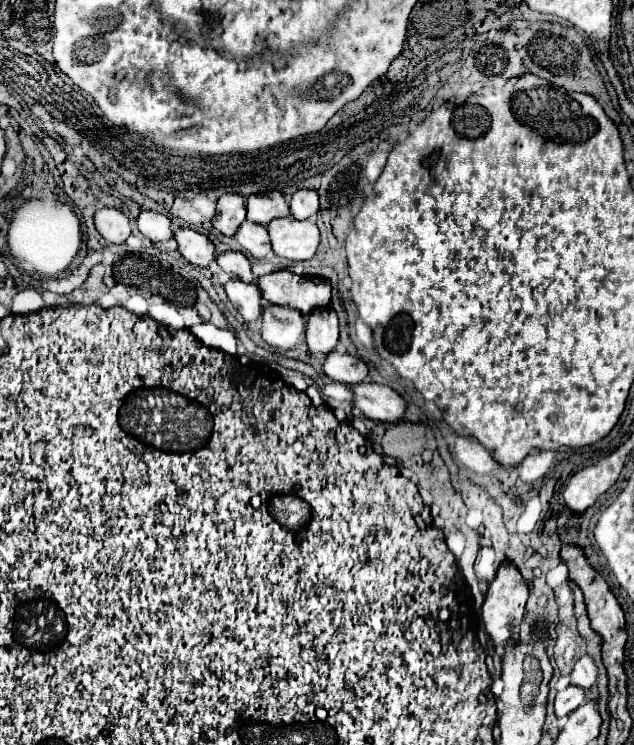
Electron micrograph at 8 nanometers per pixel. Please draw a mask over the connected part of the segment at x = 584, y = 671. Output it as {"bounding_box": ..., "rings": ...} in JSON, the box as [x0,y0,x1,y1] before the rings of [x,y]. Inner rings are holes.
{"bounding_box":[572,653,596,689],"rings":[[[582,653],[572,669],[572,685],[580,685],[584,689],[588,689],[592,683],[596,681],[596,665],[594,659],[588,653]]]}

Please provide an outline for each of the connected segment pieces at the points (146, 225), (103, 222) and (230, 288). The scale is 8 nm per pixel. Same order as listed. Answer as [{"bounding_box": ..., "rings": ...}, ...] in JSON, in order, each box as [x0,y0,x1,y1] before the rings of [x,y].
[{"bounding_box":[138,211,174,243],"rings":[[[142,211],[138,217],[138,229],[142,231],[144,237],[148,237],[154,243],[160,241],[170,241],[174,239],[174,223],[156,211]]]},{"bounding_box":[94,207,132,243],"rings":[[[114,207],[98,209],[94,215],[94,223],[96,223],[96,229],[100,231],[100,235],[110,243],[124,243],[132,233],[130,219]]]},{"bounding_box":[226,281,262,323],"rings":[[[228,281],[226,283],[226,295],[230,299],[230,303],[236,307],[236,311],[244,317],[246,323],[254,323],[260,319],[260,311],[262,311],[262,295],[260,295],[260,287],[256,285],[248,285],[248,283],[240,283],[240,281]]]}]

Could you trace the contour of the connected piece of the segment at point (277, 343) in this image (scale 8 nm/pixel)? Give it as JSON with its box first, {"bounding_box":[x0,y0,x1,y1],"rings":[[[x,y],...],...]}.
{"bounding_box":[262,303,306,349],"rings":[[[264,303],[262,337],[268,345],[278,349],[294,349],[304,339],[306,321],[300,311]]]}

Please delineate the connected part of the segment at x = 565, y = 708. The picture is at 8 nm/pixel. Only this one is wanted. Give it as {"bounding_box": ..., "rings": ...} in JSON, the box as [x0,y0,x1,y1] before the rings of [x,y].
{"bounding_box":[554,685,586,717],"rings":[[[568,685],[564,691],[558,691],[556,703],[554,703],[554,711],[556,711],[558,717],[566,717],[578,705],[582,705],[584,699],[586,699],[586,691],[580,691],[580,687]]]}

